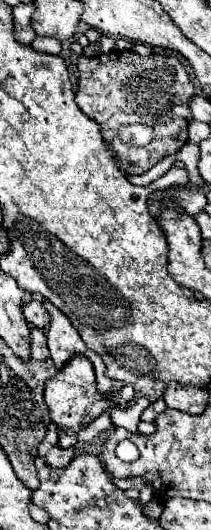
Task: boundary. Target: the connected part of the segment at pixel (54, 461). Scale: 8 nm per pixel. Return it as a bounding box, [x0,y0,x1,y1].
[39,421,73,469]

